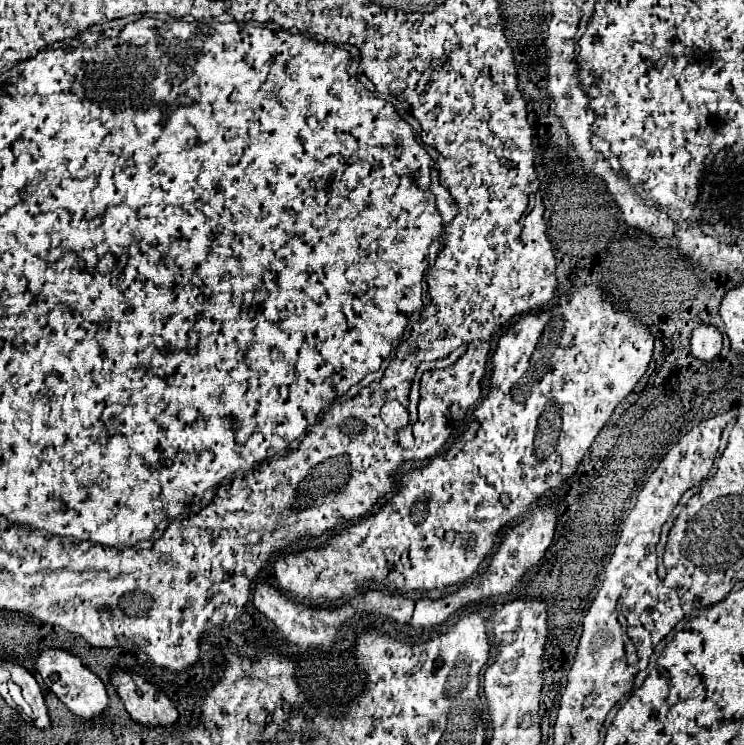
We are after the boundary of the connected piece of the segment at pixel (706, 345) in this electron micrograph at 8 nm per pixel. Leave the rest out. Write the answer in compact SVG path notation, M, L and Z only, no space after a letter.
M701 324L691 334L691 352L695 358L707 362L713 360L721 352L721 332L711 324Z

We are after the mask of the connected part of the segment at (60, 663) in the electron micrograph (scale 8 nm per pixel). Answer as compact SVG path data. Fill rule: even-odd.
M45 648L39 658L35 660L35 672L41 674L45 686L77 716L81 718L93 718L97 714L101 714L107 706L107 692L105 692L105 684L93 674L89 672L81 660L61 648Z

